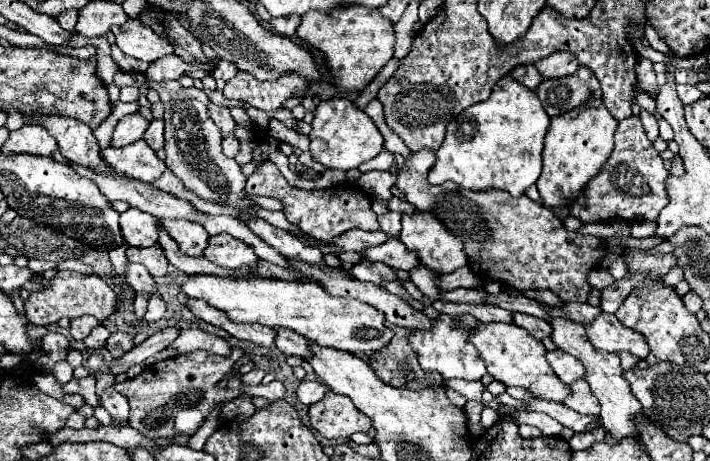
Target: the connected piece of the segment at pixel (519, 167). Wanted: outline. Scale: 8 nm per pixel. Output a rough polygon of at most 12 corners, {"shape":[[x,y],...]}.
{"shape":[[503,77],[437,149],[431,185],[519,197],[549,115]]}

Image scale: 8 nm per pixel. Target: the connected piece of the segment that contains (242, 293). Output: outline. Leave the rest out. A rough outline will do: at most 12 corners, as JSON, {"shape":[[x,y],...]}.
{"shape":[[193,275],[179,285],[235,323],[379,351],[381,311],[313,281]]}

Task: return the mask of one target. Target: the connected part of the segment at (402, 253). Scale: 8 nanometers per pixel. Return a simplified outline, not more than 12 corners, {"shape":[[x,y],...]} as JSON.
{"shape":[[399,239],[369,247],[369,261],[393,269],[411,271],[419,267],[417,253],[409,253]]}

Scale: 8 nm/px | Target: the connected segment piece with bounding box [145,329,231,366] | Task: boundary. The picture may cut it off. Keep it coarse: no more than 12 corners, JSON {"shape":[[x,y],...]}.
{"shape":[[203,329],[179,331],[147,366],[195,350],[231,355],[229,343]]}

